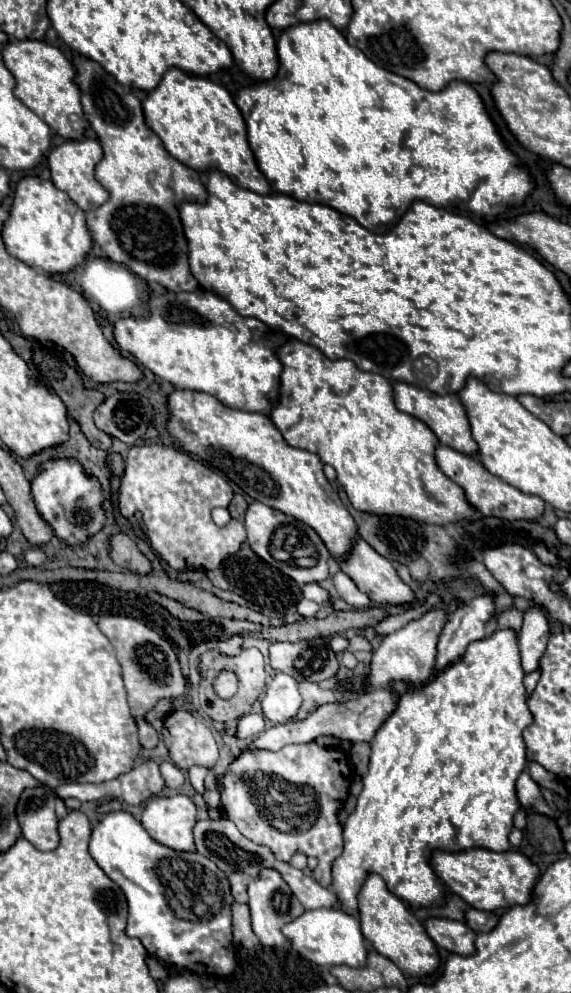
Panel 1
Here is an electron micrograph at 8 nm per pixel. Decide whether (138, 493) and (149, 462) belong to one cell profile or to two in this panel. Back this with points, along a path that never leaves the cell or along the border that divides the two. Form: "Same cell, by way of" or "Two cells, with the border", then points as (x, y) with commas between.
Same cell, by way of (134, 490)

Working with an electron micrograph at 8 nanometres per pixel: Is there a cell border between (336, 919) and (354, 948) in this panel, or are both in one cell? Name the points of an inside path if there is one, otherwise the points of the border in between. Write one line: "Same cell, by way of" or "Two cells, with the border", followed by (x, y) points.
Same cell, by way of (351, 932)

